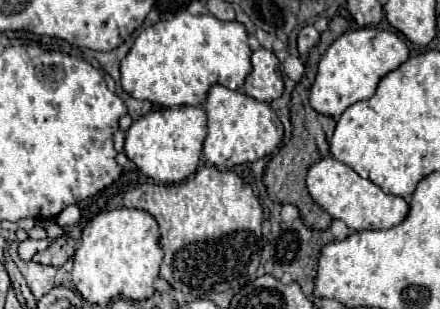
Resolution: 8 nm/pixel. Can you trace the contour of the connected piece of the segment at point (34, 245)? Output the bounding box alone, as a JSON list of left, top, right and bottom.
[18,238,50,260]

